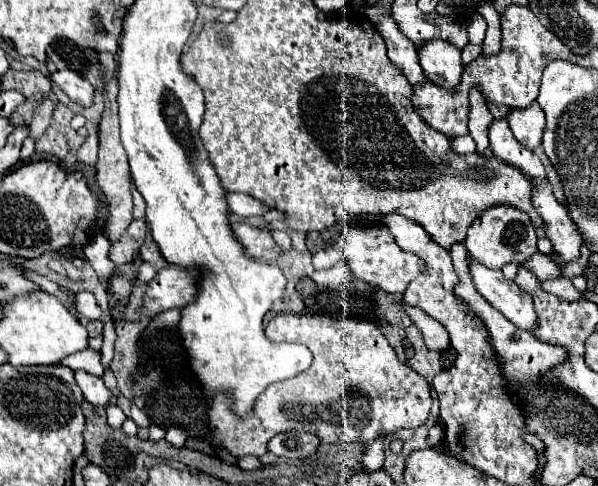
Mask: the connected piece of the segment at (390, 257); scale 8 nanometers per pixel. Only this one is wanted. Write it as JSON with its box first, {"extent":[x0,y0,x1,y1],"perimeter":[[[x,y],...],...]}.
{"extent":[336,227,424,293],"perimeter":[[[380,227],[380,229],[346,229],[340,235],[336,245],[358,279],[362,279],[374,287],[380,287],[384,291],[390,291],[390,293],[406,291],[408,283],[424,269],[424,263],[416,255],[400,249],[398,243],[394,241],[392,233],[384,227]]]}

